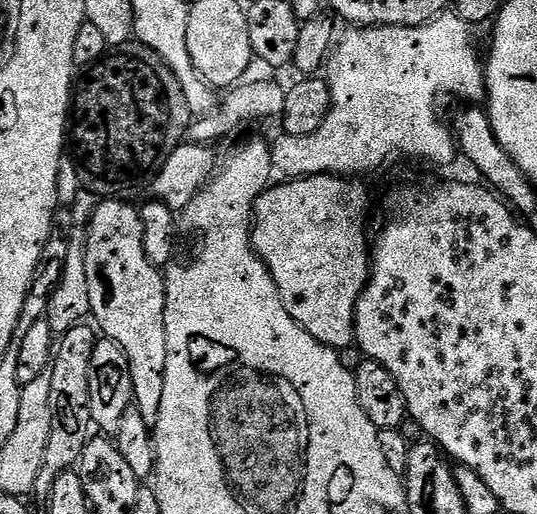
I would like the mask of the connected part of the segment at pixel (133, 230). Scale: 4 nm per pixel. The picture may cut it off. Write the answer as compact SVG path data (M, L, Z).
M104 199L99 202L97 209L94 211L92 221L87 226L88 246L85 249L86 259L86 276L89 283L91 316L96 321L99 332L105 337L109 337L114 343L118 343L118 347L122 347L122 351L126 351L126 359L130 359L130 379L134 379L134 391L132 392L132 400L134 407L142 415L142 419L146 419L149 427L155 426L158 419L158 411L162 407L162 387L164 386L164 376L166 375L166 277L157 266L150 263L150 259L146 257L146 247L142 241L142 219L140 218L139 208L134 204L127 205L124 199Z

